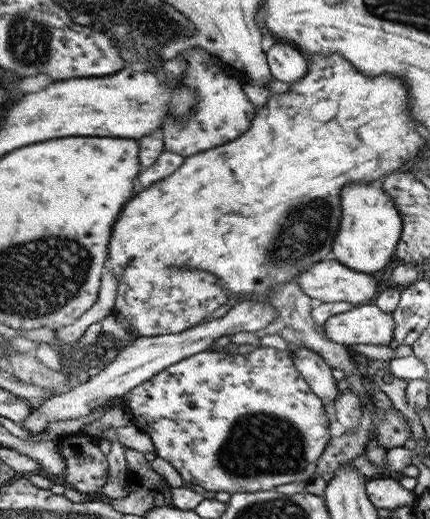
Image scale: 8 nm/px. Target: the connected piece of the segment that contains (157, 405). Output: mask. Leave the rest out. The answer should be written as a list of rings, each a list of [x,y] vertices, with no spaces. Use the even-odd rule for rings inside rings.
[[[257,346],[255,350],[247,354],[230,353],[223,355],[222,350],[214,348],[192,354],[189,358],[184,358],[171,366],[165,367],[155,376],[143,382],[138,388],[133,388],[125,396],[125,401],[124,407],[131,416],[132,424],[151,437],[156,456],[161,456],[169,464],[172,464],[185,483],[191,482],[192,485],[201,491],[215,492],[222,497],[236,492],[270,491],[277,486],[281,486],[281,484],[289,484],[290,482],[309,482],[316,475],[319,456],[332,446],[331,433],[329,432],[329,417],[321,399],[310,390],[307,382],[301,376],[301,372],[295,368],[290,353],[287,350],[279,350],[274,347]]]

